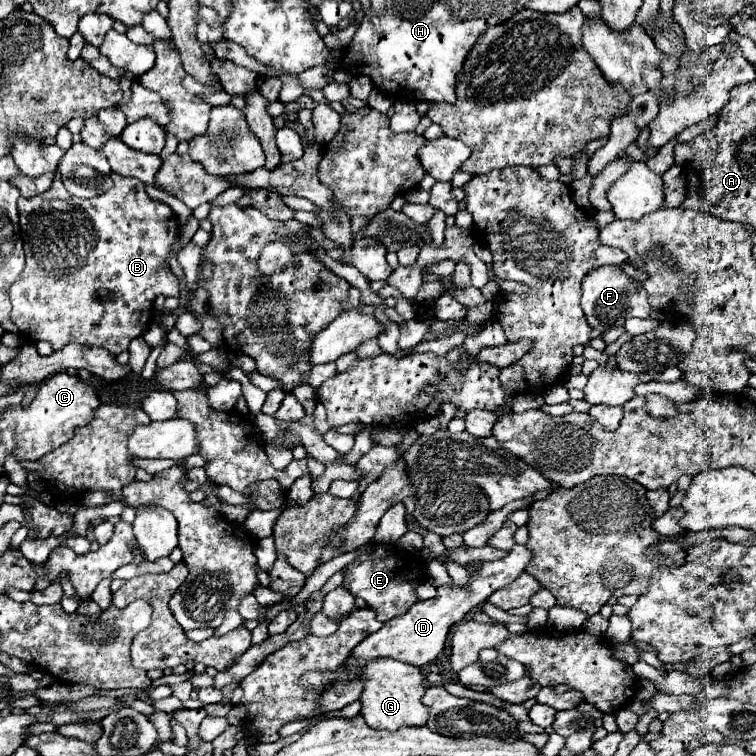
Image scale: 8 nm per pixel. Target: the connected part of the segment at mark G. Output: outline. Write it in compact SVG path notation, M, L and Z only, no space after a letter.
M390 658L372 660L364 668L364 692L360 696L360 704L362 704L360 714L364 716L370 728L380 728L390 732L400 730L404 726L424 726L428 720L428 706L420 702L424 690L426 688L422 684L420 668Z

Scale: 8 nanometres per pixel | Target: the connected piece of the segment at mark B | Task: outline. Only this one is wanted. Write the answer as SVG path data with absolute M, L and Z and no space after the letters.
M114 172L111 173L113 180L112 190L108 190L106 194L98 196L98 198L92 198L92 200L80 200L80 198L72 198L72 196L64 196L62 190L64 184L60 180L60 174L54 176L54 182L52 186L44 192L44 194L38 194L34 198L20 198L18 200L18 214L20 214L20 230L22 230L22 240L24 240L24 252L26 252L26 268L22 270L20 278L10 286L10 302L12 302L12 312L10 312L10 318L12 322L20 328L20 332L24 334L26 340L46 340L50 342L52 350L60 350L62 346L70 344L70 342L80 342L80 344L92 344L92 346L102 346L102 348L108 348L110 354L120 354L124 350L128 350L128 344L132 338L138 338L146 328L148 328L148 322L152 320L150 316L154 316L154 298L158 294L180 294L180 288L178 288L178 278L170 272L168 264L166 264L166 258L172 250L172 246L178 242L180 238L180 224L176 222L176 214L174 210L164 204L164 202L158 202L158 200L152 200L146 192L146 184L136 180L136 178L126 178Z

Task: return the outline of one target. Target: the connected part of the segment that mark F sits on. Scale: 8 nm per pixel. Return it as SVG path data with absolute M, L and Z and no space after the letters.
M602 266L602 268L590 270L582 280L580 306L586 314L588 324L602 332L610 330L612 326L624 326L624 322L632 316L648 318L650 314L646 290L636 280L632 280L628 274L624 274L620 266Z

